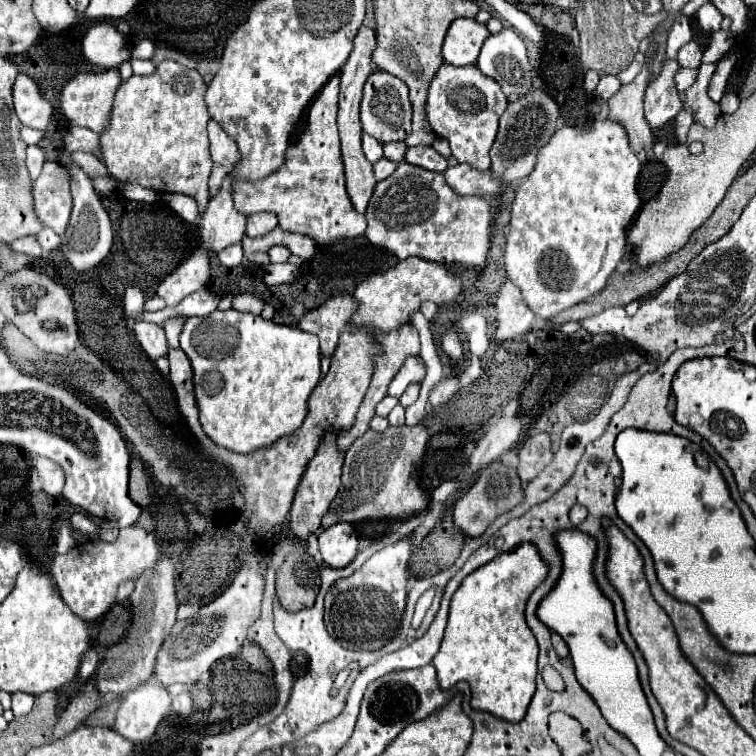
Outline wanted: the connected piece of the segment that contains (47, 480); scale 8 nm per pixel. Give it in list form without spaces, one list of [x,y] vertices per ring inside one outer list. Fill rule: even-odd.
[[[39,457],[35,461],[35,471],[37,471],[39,479],[41,479],[41,489],[47,495],[61,495],[63,483],[65,483],[65,475],[63,475],[63,469],[55,461]]]

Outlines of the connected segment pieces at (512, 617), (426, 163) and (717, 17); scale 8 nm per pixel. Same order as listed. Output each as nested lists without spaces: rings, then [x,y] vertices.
[[[521,543],[463,579],[451,599],[445,637],[433,659],[443,691],[457,681],[467,681],[473,709],[487,711],[509,723],[519,723],[525,717],[535,695],[537,641],[525,623],[523,611],[531,591],[545,577],[547,565],[539,557],[537,547]]]
[[[411,147],[405,155],[405,161],[411,163],[411,165],[419,165],[427,171],[437,171],[437,173],[443,173],[447,169],[447,159],[443,159],[433,147]]]
[[[705,3],[705,5],[697,11],[695,19],[697,19],[699,27],[701,27],[705,33],[715,33],[715,31],[721,29],[721,19],[723,19],[723,15],[721,15],[711,3]]]

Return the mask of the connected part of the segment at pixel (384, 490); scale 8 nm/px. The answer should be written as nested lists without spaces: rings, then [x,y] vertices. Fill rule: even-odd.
[[[423,425],[415,427],[387,427],[387,431],[367,431],[363,437],[355,439],[353,445],[349,447],[345,455],[345,465],[343,465],[343,485],[339,489],[339,495],[333,499],[329,511],[325,513],[321,521],[321,529],[327,529],[335,523],[347,521],[363,521],[363,519],[407,519],[407,515],[417,515],[423,509],[429,507],[429,495],[419,487],[419,467],[421,459],[425,453],[427,445],[427,429]]]

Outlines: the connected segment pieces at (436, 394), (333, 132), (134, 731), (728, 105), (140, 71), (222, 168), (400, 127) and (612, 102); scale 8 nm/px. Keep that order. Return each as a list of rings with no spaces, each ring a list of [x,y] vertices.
[[[447,375],[447,377],[443,377],[443,379],[431,389],[431,393],[429,393],[429,403],[431,403],[433,407],[439,407],[439,405],[447,403],[459,389],[461,389],[459,377]]]
[[[333,75],[325,87],[319,91],[319,95],[313,99],[309,111],[307,111],[307,127],[301,133],[299,141],[295,141],[291,147],[287,147],[285,163],[279,167],[279,171],[271,173],[265,179],[257,181],[235,181],[231,185],[233,193],[233,203],[235,209],[241,211],[243,215],[253,215],[253,213],[275,213],[279,217],[279,227],[283,231],[293,231],[307,235],[315,239],[317,243],[331,243],[335,239],[347,239],[347,237],[359,237],[367,229],[365,215],[359,215],[345,191],[345,171],[343,171],[343,159],[341,159],[341,149],[339,149],[339,131],[337,131],[337,99],[339,99],[339,75]]]
[[[141,685],[123,697],[113,729],[133,743],[147,741],[171,707],[171,695],[161,685]]]
[[[725,93],[723,95],[723,99],[719,101],[719,107],[721,107],[721,111],[723,113],[733,113],[733,111],[737,111],[737,107],[739,107],[739,97],[737,97],[737,93]]]
[[[131,57],[131,69],[135,75],[151,75],[155,71],[155,63],[149,59],[137,59]]]
[[[209,121],[209,141],[213,157],[213,171],[209,177],[209,197],[215,197],[223,185],[223,179],[233,173],[241,155],[237,143],[215,121]]]
[[[375,71],[367,79],[363,89],[363,99],[361,99],[363,131],[379,139],[381,143],[405,141],[405,137],[411,133],[411,117],[413,117],[413,109],[411,109],[407,85],[385,71]]]
[[[651,43],[651,49],[645,55],[645,67],[635,77],[635,81],[629,85],[621,85],[621,89],[607,101],[609,117],[625,125],[633,151],[641,151],[645,145],[653,143],[653,131],[647,125],[643,115],[643,93],[645,93],[647,77],[649,77],[647,63],[653,55],[653,49],[655,49],[655,43]]]

